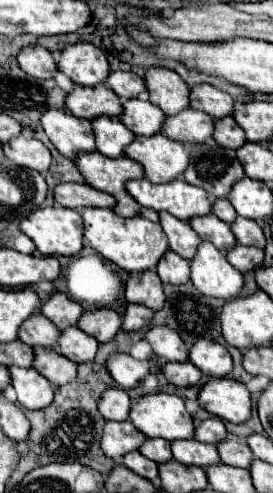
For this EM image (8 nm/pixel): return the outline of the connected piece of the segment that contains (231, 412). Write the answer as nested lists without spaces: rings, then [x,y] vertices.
[[[229,377],[211,379],[199,393],[199,405],[229,423],[245,423],[251,417],[251,395],[247,387]]]

